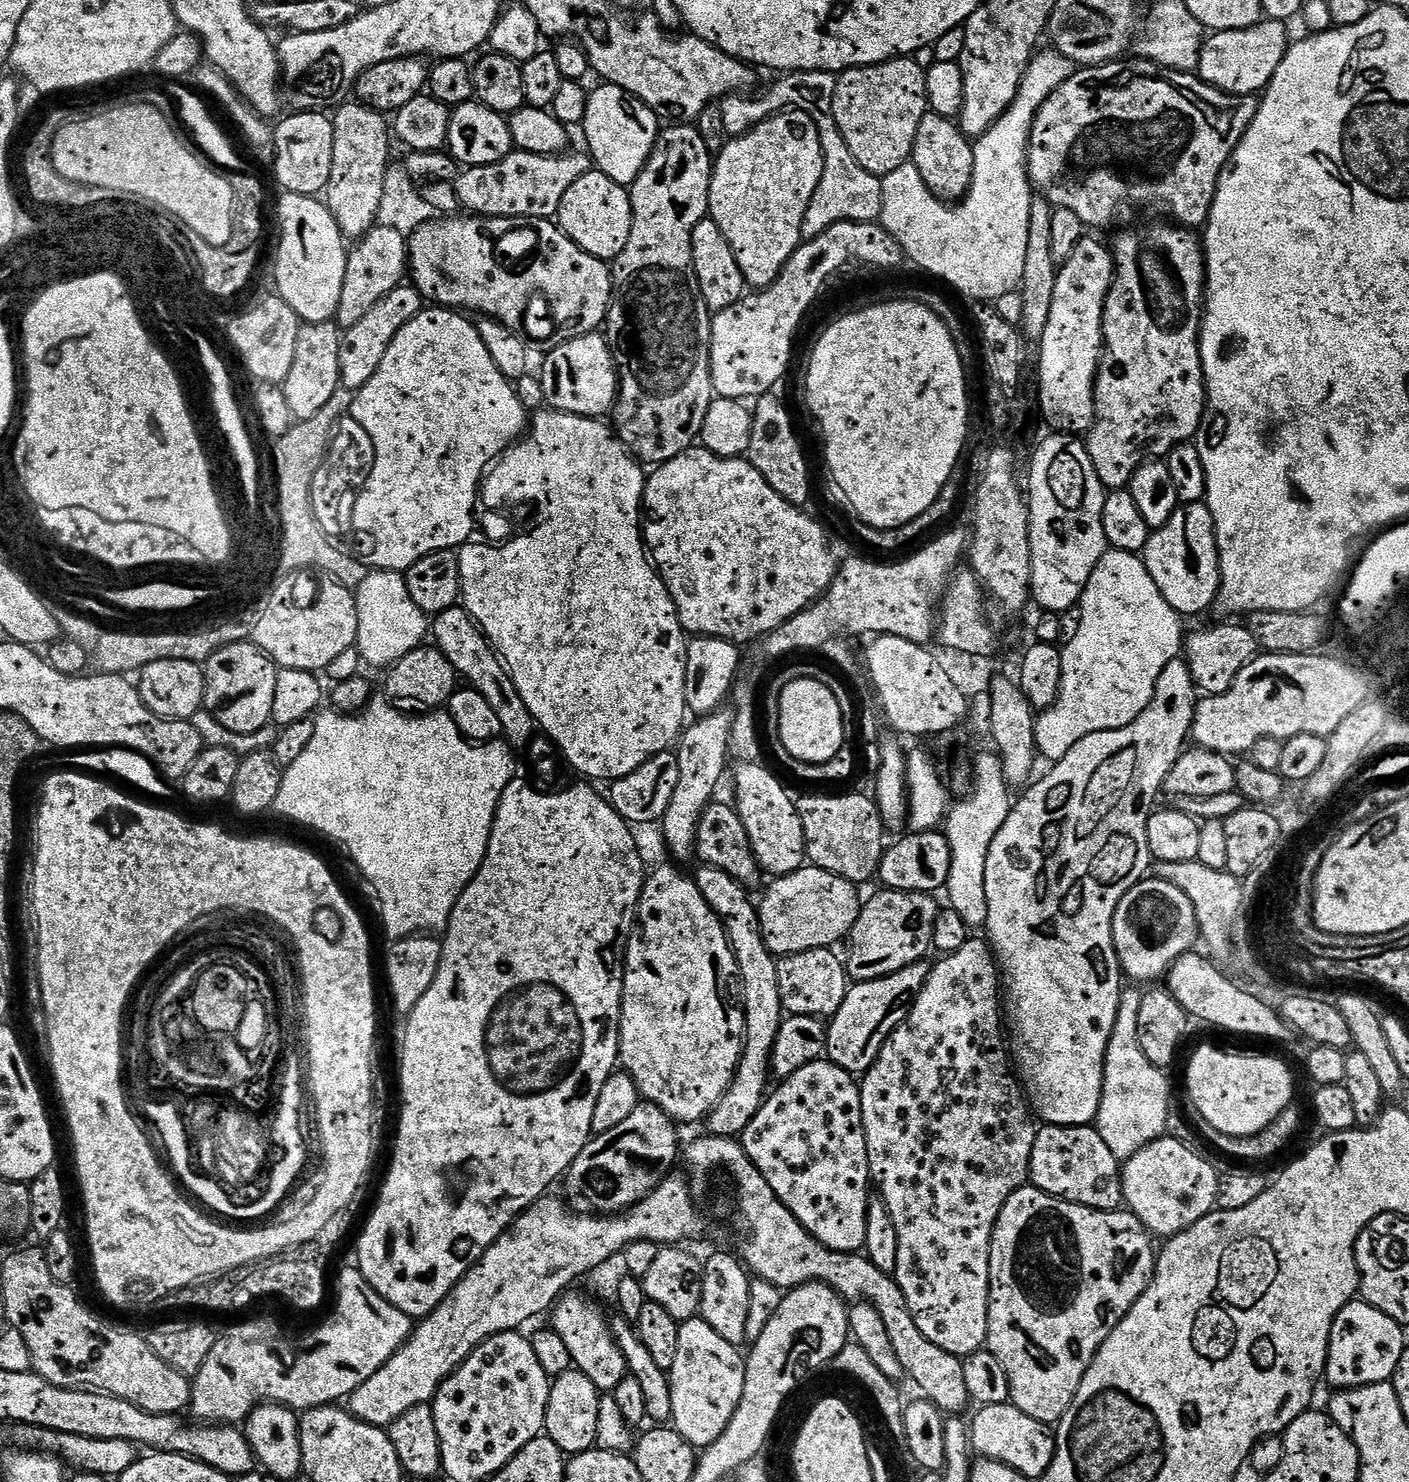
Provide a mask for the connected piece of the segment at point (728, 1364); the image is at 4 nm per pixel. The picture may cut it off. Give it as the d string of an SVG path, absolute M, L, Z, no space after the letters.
M702 1318L685 1320L680 1325L678 1334L678 1355L674 1358L674 1366L670 1373L672 1381L672 1418L676 1432L686 1438L698 1450L703 1450L722 1436L730 1426L730 1420L734 1412L738 1410L738 1404L742 1399L745 1357L740 1354L741 1349L737 1345L726 1342L714 1326L710 1326Z

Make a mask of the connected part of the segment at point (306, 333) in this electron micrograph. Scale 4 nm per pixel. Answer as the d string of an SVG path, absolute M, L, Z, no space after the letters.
M335 319L313 324L301 323L298 330L298 342L290 355L294 362L290 370L282 377L282 387L286 394L286 403L290 406L296 420L314 418L340 387L340 367L338 366L338 352L342 329Z

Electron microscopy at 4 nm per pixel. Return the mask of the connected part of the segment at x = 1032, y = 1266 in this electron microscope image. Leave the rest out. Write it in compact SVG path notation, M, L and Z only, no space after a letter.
M1035 1186L1019 1188L1002 1206L1002 1214L998 1214L998 1222L992 1231L990 1246L990 1282L988 1283L988 1342L987 1351L1002 1362L1006 1369L1006 1378L1010 1382L1010 1400L1022 1414L1030 1414L1038 1422L1055 1426L1066 1414L1090 1362L1096 1357L1096 1351L1106 1342L1106 1338L1122 1322L1122 1318L1142 1298L1152 1280L1152 1272L1156 1268L1157 1253L1152 1252L1153 1237L1146 1231L1144 1224L1133 1212L1117 1210L1099 1212L1097 1208L1087 1208L1081 1204L1072 1204L1069 1200L1060 1200L1056 1196L1046 1194Z

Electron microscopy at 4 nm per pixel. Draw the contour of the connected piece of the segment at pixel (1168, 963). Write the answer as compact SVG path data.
M1145 878L1120 899L1112 923L1116 956L1125 977L1156 980L1165 975L1176 960L1193 951L1198 944L1196 911L1181 888L1168 880Z

